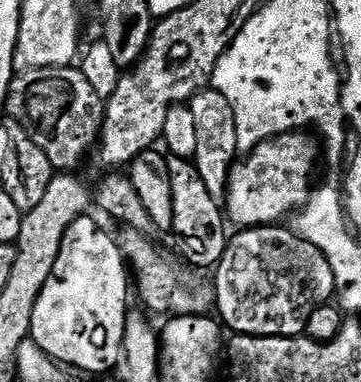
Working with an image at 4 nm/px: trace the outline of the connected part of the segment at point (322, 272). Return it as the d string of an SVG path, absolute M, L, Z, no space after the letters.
M276 223L273 225L261 225L258 227L243 227L238 230L239 233L228 240L225 247L225 255L221 255L219 264L214 266L213 284L215 287L215 309L220 322L232 334L242 335L245 337L302 337L306 334L309 317L313 311L317 311L323 305L328 304L336 296L335 291L335 276L333 275L333 267L329 267L329 259L325 259L325 255L321 251L317 251L317 247L313 247L313 243L309 243L305 239L301 239L294 228L287 227L282 229L282 224Z

